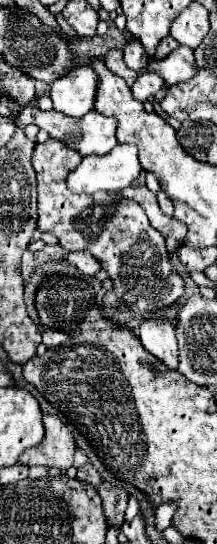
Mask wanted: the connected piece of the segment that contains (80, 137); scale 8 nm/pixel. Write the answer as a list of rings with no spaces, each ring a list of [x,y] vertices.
[[[25,107],[21,111],[21,115],[17,117],[17,121],[21,127],[25,127],[25,123],[35,123],[39,129],[47,131],[53,139],[65,143],[65,147],[77,149],[77,153],[81,153],[81,155],[105,155],[117,145],[117,139],[115,139],[117,121],[113,117],[105,117],[105,115],[97,113],[95,109],[89,111],[81,119],[73,119],[73,117],[65,117],[59,111],[39,111],[35,107]]]

